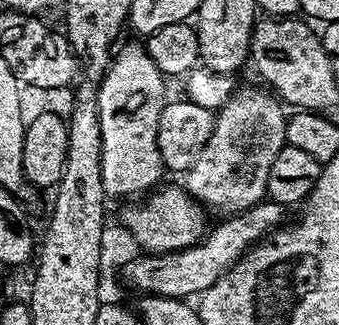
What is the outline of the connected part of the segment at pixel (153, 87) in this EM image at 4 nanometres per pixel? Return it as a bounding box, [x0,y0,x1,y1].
[98,42,168,197]

